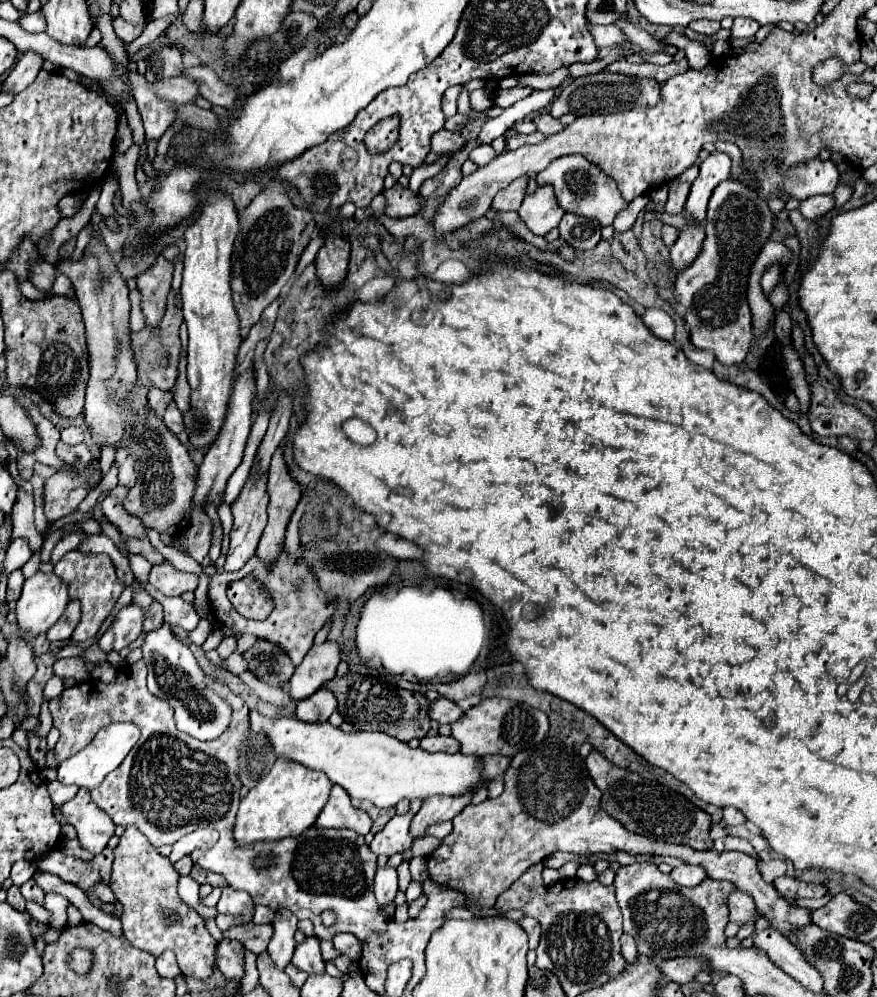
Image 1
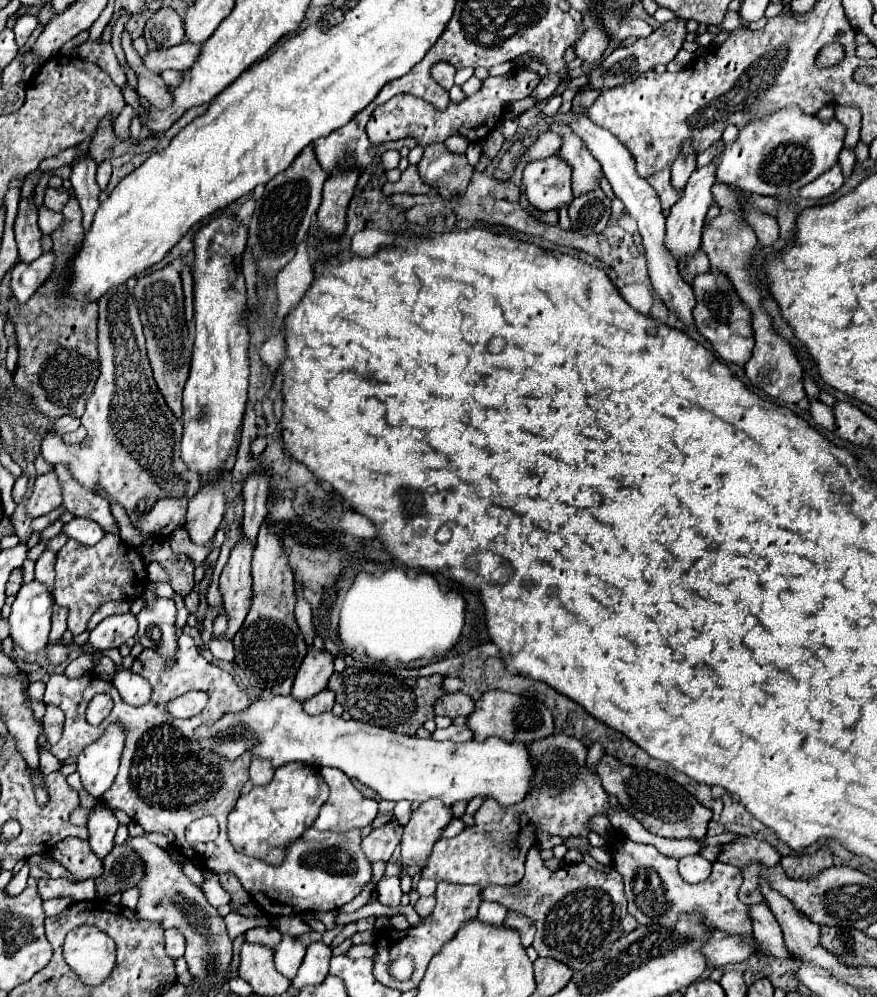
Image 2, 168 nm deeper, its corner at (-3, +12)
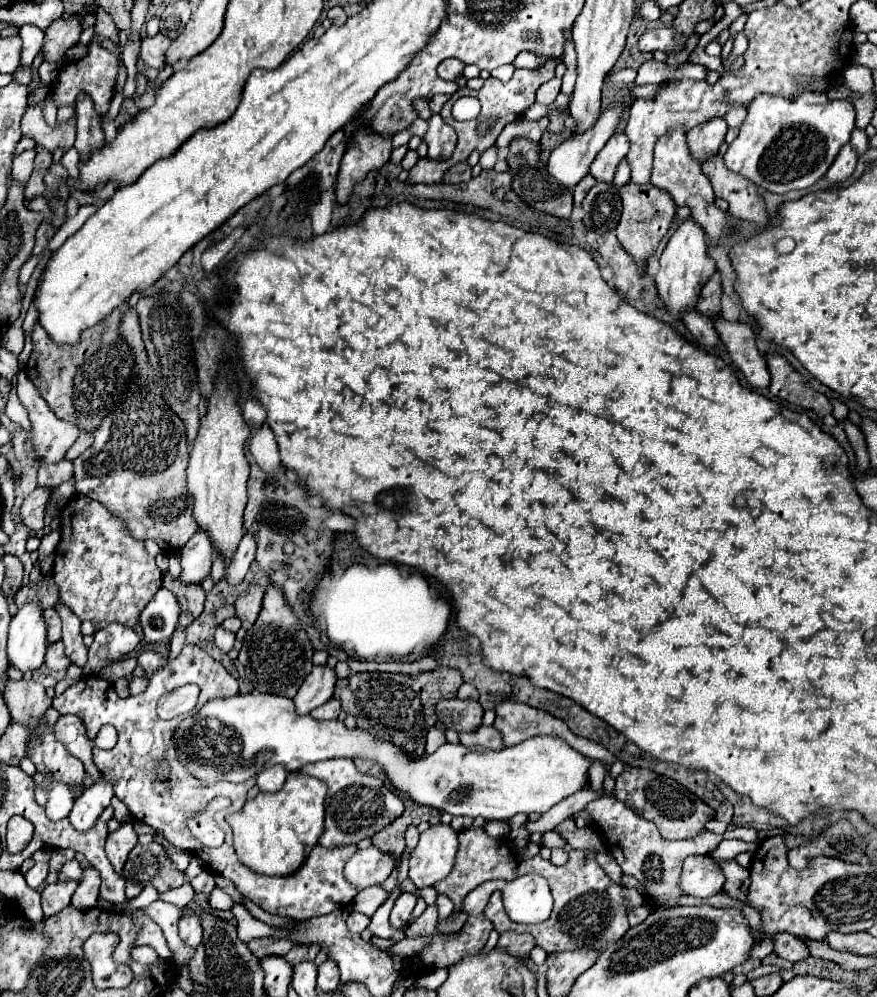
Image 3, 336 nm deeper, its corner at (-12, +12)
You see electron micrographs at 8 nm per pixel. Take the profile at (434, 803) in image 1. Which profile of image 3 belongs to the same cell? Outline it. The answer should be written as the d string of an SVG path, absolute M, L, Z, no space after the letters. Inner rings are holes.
M430 825L428 831L420 835L420 843L410 855L410 881L416 885L416 889L424 887L434 887L438 881L448 877L452 863L456 863L456 853L458 853L458 835L452 827L448 825Z

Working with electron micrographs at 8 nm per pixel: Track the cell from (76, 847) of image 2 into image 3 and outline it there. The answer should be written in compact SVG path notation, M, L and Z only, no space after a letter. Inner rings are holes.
M84 869L84 879L78 885L72 905L78 909L90 909L98 903L98 889L100 889L100 875L96 869Z

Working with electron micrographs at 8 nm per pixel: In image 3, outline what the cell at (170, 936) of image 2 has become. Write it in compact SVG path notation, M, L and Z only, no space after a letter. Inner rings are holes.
M186 915L180 919L178 923L180 929L180 937L188 947L198 947L202 941L202 921L200 915Z

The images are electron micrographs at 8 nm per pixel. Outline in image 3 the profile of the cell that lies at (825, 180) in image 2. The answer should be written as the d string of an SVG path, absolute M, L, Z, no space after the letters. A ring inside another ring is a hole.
M846 143L838 157L834 159L834 163L830 165L826 177L832 181L832 183L840 183L840 181L846 181L852 173L854 173L854 167L856 167L856 161L858 161L858 153L852 149L850 143Z

